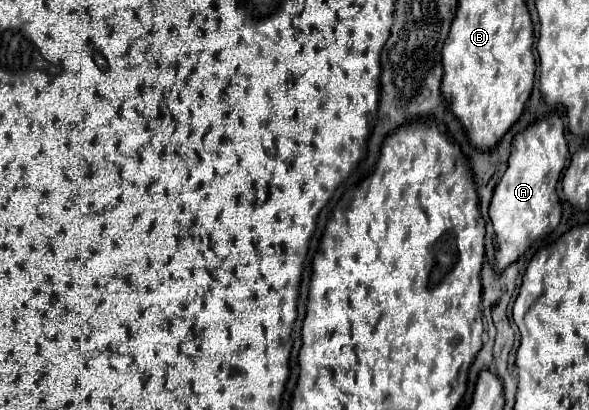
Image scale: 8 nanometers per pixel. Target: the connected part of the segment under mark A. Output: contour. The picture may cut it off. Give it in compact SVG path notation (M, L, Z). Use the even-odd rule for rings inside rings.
M550 115L542 121L536 121L514 137L508 169L498 181L490 203L490 219L498 245L494 263L496 275L502 273L508 265L516 263L536 239L558 227L562 205L556 195L556 183L560 179L560 171L564 169L566 155L568 145L564 139L564 123L560 115Z

